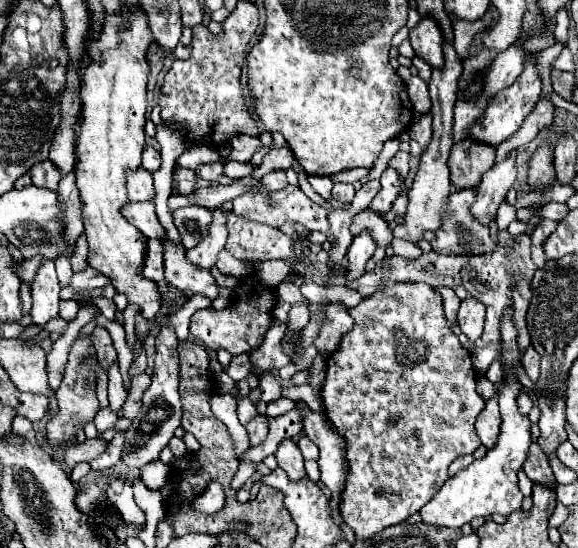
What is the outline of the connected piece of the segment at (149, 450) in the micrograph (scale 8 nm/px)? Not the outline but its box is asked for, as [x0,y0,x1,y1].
[121,326,181,472]

